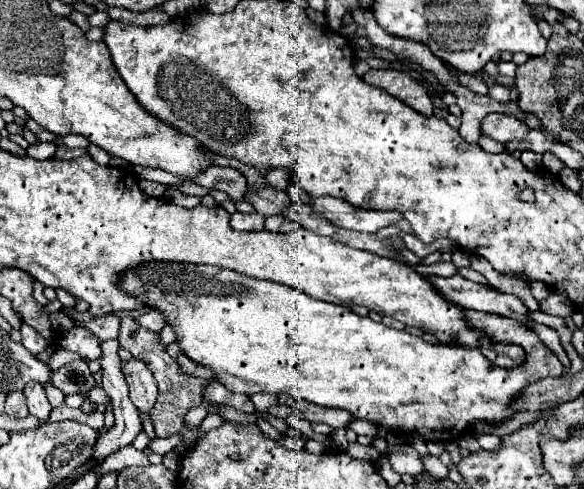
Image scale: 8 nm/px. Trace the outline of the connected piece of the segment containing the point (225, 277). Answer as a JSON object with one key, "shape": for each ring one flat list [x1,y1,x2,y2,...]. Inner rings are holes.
{"shape":[[152,261,150,265,138,265,138,269,122,273,122,289,126,289,132,297,138,297,146,307,158,309,164,315,166,325,176,331,176,341,182,353,198,365,212,369,214,379,226,389,244,395,286,393,314,405,346,409,356,419,386,425,394,431,418,431,424,441,452,441,460,437,474,419,502,421,512,415,510,403,524,385,548,375,558,377,562,373,558,357,538,339,534,331,518,321,480,311,466,311,468,321,498,343,524,345,528,353,524,365,516,369,500,369,484,359,478,349,432,345,408,331,388,329,370,317,360,317,348,307,312,299,306,293,298,293,294,287,250,279,246,275,210,265]]}

